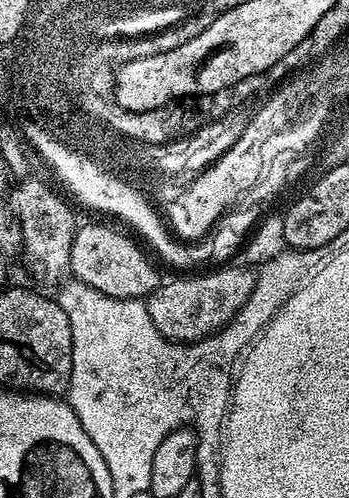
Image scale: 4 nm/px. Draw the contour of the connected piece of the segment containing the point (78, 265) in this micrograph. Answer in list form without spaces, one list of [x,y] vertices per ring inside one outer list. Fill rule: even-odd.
[[[104,223],[77,226],[70,249],[71,278],[112,297],[143,300],[160,286],[162,276],[156,272],[155,265],[144,256],[145,248],[140,243],[139,245],[130,236],[123,235]]]

